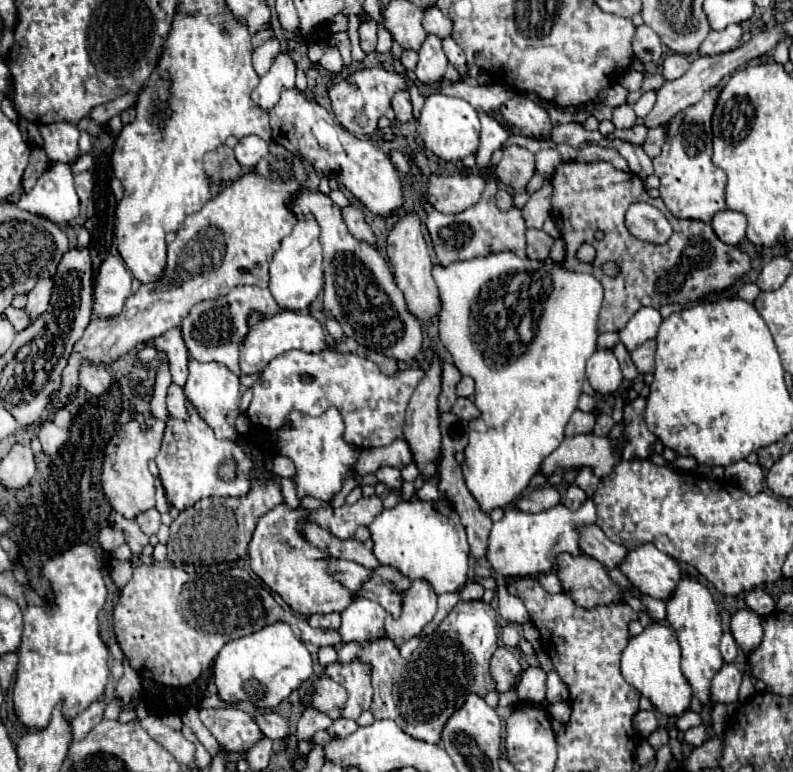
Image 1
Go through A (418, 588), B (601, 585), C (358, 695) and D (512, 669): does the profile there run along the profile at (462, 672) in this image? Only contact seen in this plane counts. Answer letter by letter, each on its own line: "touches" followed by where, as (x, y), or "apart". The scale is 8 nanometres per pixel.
A: touches (390, 641)
B: apart
C: touches (371, 678)
D: touches (489, 668)

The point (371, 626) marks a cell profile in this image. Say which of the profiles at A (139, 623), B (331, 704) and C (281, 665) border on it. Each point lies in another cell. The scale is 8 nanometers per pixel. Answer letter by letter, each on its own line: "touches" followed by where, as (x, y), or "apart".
A: touches (340, 636)
B: apart
C: apart

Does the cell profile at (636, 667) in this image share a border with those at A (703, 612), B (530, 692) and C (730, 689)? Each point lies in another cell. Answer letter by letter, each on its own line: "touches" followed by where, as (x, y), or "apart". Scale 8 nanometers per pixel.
A: touches (680, 657)
B: apart
C: apart

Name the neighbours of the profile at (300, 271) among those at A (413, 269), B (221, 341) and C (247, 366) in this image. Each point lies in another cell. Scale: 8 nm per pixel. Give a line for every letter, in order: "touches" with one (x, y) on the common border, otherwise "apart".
A: apart
B: touches (274, 299)
C: touches (295, 309)

